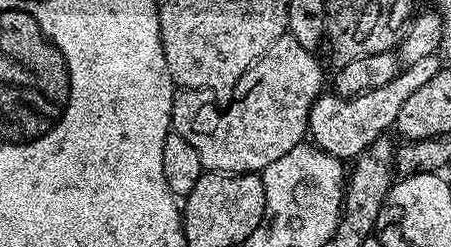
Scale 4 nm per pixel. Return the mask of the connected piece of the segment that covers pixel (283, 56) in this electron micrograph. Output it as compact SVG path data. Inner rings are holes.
M292 36L276 39L276 43L268 47L266 54L234 85L226 109L221 109L214 102L215 94L205 89L175 92L170 120L173 132L179 133L184 139L188 139L188 143L192 143L192 147L196 147L203 170L212 173L261 174L268 163L276 163L276 159L288 155L292 147L307 140L310 112L318 97L324 93L322 65L314 57L317 56Z

